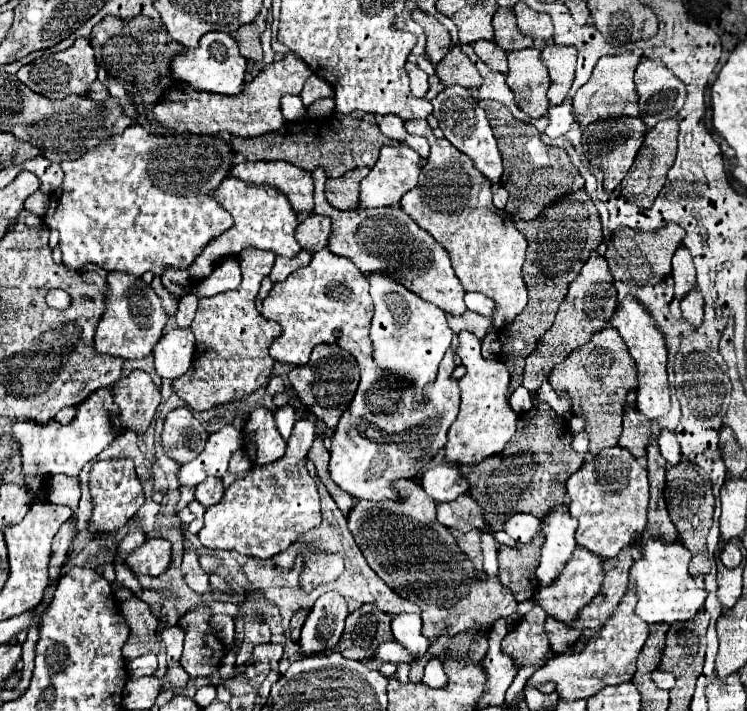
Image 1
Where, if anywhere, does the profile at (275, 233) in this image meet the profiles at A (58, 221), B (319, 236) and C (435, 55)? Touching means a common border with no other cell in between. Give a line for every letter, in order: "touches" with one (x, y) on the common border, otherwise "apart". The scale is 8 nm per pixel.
A: touches (226, 210)
B: touches (295, 237)
C: apart

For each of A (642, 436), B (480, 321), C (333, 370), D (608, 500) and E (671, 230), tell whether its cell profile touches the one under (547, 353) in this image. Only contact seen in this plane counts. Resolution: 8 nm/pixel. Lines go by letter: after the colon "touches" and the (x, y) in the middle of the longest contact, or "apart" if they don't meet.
A: apart
B: apart
C: apart
D: apart
E: touches (609, 268)

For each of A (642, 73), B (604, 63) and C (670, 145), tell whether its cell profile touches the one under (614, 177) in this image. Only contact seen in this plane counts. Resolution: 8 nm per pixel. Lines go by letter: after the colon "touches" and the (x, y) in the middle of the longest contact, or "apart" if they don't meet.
A: touches (643, 122)
B: touches (611, 117)
C: touches (634, 159)

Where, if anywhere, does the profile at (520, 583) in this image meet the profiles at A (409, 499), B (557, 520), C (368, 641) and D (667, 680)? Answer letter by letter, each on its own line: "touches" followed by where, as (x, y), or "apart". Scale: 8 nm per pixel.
A: touches (508, 588)
B: touches (540, 551)
C: apart
D: apart

